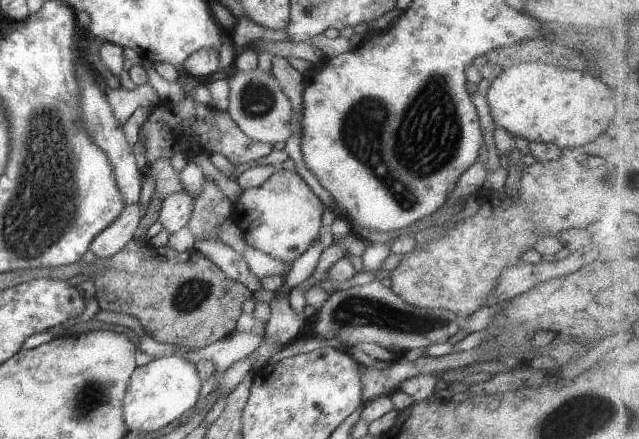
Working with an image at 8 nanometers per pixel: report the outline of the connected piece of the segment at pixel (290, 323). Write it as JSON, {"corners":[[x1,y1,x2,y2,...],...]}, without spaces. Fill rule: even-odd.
{"corners":[[290,294,278,296,269,302,271,316,266,323,266,338,277,342,280,346,287,346,295,341,299,330,304,326,304,316,297,316,289,303]]}

